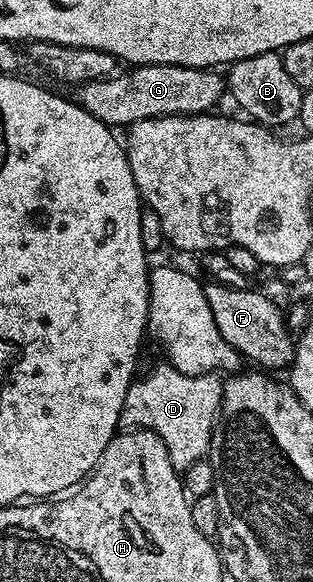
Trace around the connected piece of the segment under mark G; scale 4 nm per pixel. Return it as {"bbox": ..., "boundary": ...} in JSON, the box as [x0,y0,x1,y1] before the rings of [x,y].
{"bbox":[74,63,226,127],"boundary":[[[170,63],[141,64],[128,70],[123,75],[118,73],[110,79],[81,84],[74,94],[75,102],[90,112],[92,116],[111,127],[127,127],[134,121],[148,120],[150,117],[164,115],[201,115],[211,112],[213,107],[225,94],[226,83],[223,76],[209,68],[174,66]]]}

